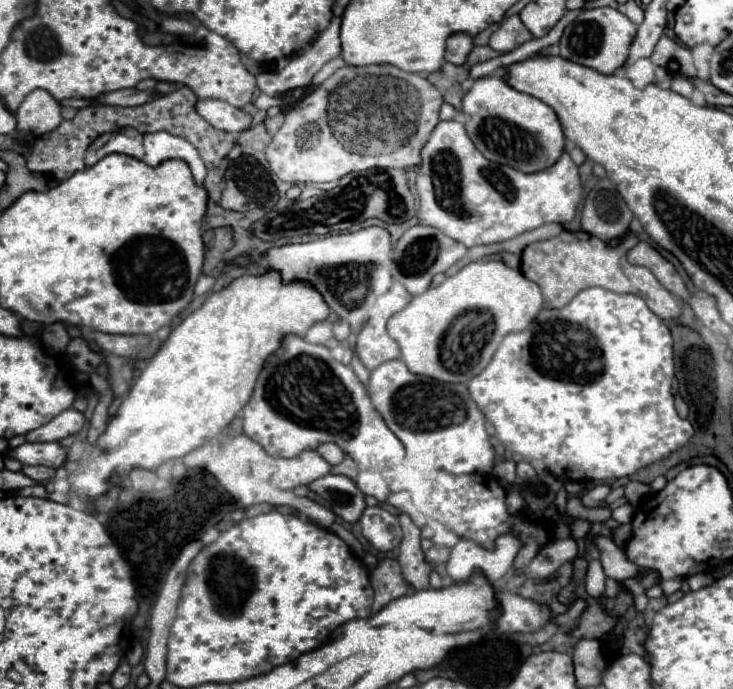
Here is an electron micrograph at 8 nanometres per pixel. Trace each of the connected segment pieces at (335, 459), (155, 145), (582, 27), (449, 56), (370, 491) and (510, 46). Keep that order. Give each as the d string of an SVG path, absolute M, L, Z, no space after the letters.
M324 443L316 449L330 465L338 465L344 459L344 451L336 443Z
M156 131L156 133L146 133L144 135L144 163L156 167L162 161L168 159L182 159L190 165L190 171L196 179L198 185L202 185L204 177L206 177L206 165L200 159L198 151L182 137L176 137L172 133L166 131Z
M598 7L598 9L580 11L576 21L572 21L564 29L558 47L560 47L560 57L580 63L584 67L592 67L600 73L612 75L626 63L628 49L634 37L636 37L636 25L620 9Z
M454 33L446 41L446 61L462 65L472 49L472 37L468 33Z
M362 471L356 477L356 485L364 495L372 495L376 497L380 503L384 503L390 497L390 489L388 483L382 479L380 473L374 471Z
M512 15L502 21L502 25L490 35L488 45L498 53L508 53L520 47L524 41L530 41L532 33L524 27L518 15Z

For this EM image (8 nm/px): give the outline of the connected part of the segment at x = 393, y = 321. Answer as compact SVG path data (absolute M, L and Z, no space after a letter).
M494 259L468 263L456 275L446 277L442 285L441 276L436 273L422 295L414 297L402 311L390 317L388 335L400 345L402 361L408 365L408 369L412 369L412 373L444 383L466 383L490 363L504 335L524 331L530 325L530 321L542 309L542 293L534 281L520 273L520 269L512 269L504 261Z

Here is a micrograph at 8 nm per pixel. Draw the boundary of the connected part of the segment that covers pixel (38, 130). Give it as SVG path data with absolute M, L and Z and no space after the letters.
M34 89L26 99L20 103L16 115L18 131L30 133L30 135L44 135L56 129L60 125L60 103L44 89Z

